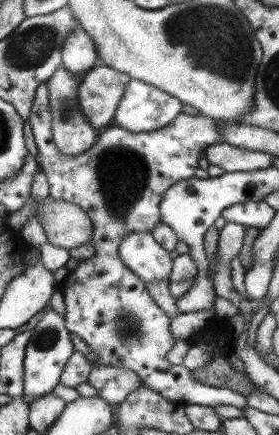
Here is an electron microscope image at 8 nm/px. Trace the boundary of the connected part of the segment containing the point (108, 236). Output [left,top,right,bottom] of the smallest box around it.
[28,81,247,408]

